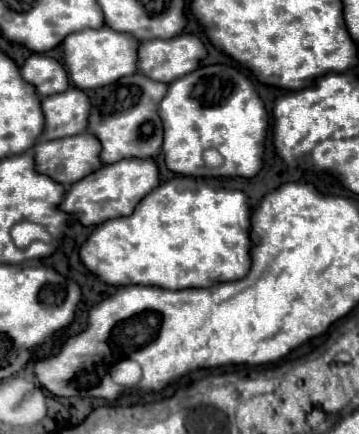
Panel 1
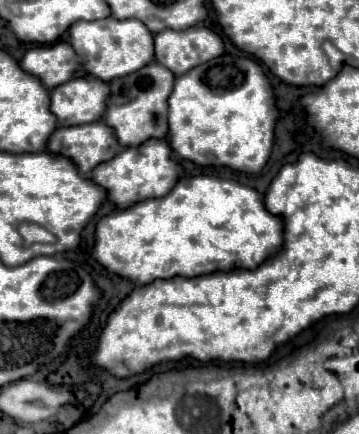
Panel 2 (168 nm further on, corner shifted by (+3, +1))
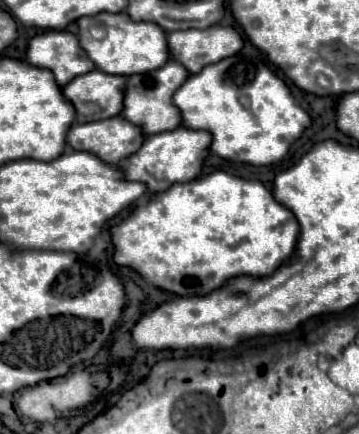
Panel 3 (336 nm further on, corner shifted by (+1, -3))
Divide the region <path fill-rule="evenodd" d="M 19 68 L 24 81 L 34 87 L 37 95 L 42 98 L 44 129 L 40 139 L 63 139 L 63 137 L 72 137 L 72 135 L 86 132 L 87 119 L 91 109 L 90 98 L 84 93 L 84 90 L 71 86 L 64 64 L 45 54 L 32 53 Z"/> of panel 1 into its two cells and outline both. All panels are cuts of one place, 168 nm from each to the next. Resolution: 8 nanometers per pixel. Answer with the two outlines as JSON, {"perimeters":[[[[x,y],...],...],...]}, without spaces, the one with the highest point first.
{"perimeters":[[[[30,54],[19,68],[21,77],[35,88],[35,92],[41,98],[63,93],[71,87],[64,64],[45,54]]],[[[71,86],[63,93],[41,99],[44,115],[42,140],[63,139],[86,132],[90,98],[84,90]]]]}

